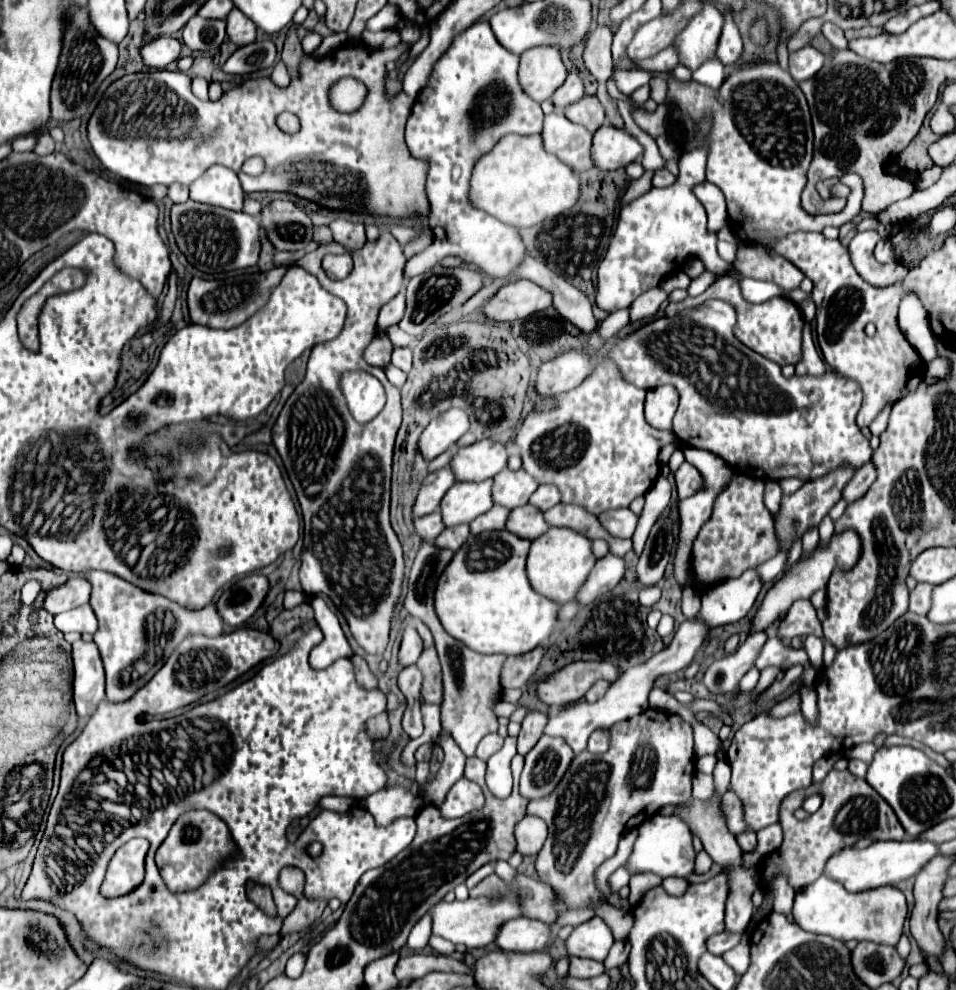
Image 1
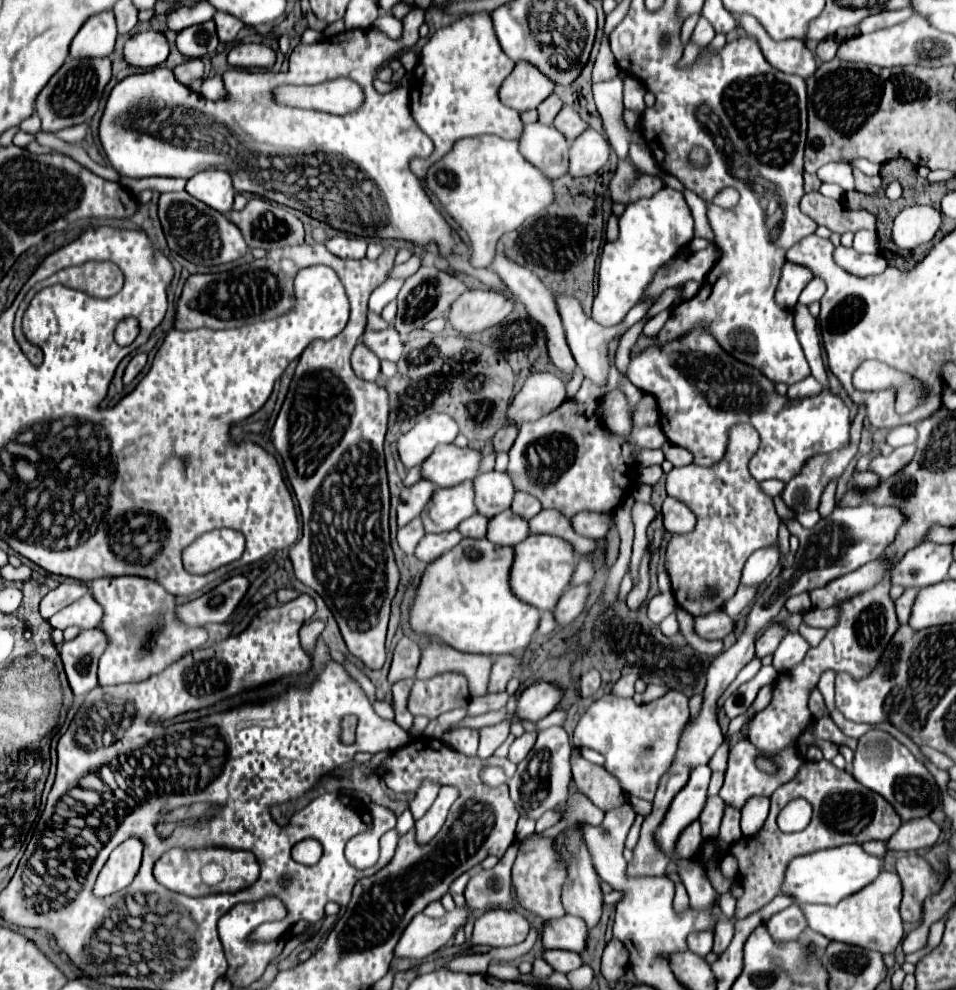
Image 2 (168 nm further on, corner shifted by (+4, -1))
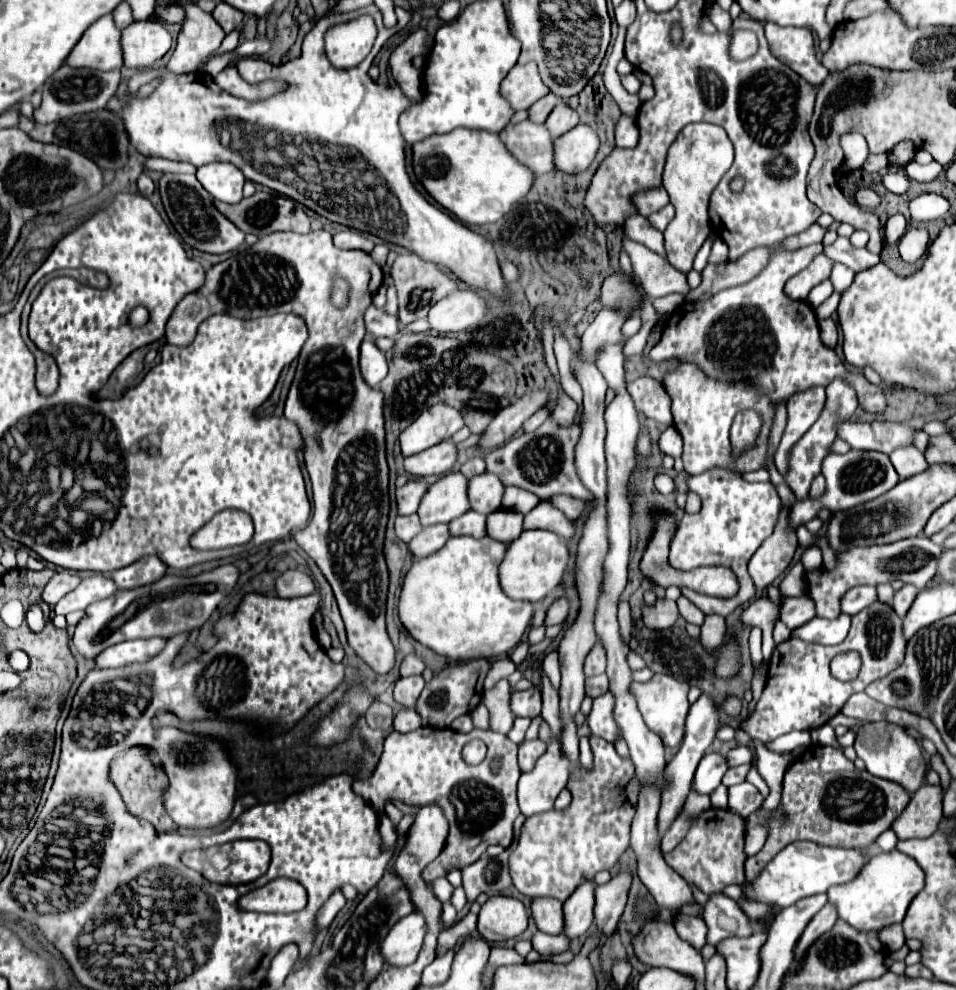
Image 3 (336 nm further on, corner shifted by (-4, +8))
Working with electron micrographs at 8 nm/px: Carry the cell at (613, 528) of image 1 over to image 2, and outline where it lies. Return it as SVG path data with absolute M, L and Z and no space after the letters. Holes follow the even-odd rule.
M582 511L572 517L572 527L576 533L592 539L606 539L612 529L612 517L606 513L590 513Z

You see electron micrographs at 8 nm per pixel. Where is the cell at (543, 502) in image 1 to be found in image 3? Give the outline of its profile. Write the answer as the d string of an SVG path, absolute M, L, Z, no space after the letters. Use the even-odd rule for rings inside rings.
M508 486L504 496L502 496L502 508L512 510L512 512L530 512L534 508L534 504L538 504L538 496L534 496L532 492L526 492L522 488L516 486Z

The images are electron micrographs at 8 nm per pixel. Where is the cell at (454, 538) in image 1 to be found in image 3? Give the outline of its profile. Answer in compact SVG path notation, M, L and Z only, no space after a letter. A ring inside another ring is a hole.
M436 524L436 526L428 526L424 528L418 536L414 536L414 540L408 542L408 550L412 552L414 558L426 558L434 552L438 552L446 540L450 538L448 526L446 524Z

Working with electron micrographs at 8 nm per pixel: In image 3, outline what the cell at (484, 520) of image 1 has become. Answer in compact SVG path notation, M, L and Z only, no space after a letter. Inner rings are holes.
M470 510L470 512L462 514L458 520L452 520L448 524L448 528L450 528L452 536L482 538L482 536L486 536L486 516Z

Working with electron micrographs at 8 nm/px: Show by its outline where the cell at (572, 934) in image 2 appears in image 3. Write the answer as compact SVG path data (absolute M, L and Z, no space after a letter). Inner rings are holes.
M532 898L532 918L538 930L546 934L560 934L564 920L562 920L562 906L556 898Z

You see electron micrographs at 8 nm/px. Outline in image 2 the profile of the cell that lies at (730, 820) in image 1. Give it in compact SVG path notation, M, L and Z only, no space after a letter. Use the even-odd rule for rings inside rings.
M710 797L706 801L706 807L702 809L700 819L698 819L700 825L702 825L702 837L704 837L704 841L718 837L718 829L720 829L724 811L726 811L726 803L720 797Z

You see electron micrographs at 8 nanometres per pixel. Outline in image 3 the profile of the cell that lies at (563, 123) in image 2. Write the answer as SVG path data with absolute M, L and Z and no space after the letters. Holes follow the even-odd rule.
M560 100L560 102L554 106L554 110L550 112L550 116L546 118L544 126L548 128L548 132L550 132L552 138L558 138L558 136L562 136L564 132L572 130L578 122L580 122L578 114L576 114L566 102Z

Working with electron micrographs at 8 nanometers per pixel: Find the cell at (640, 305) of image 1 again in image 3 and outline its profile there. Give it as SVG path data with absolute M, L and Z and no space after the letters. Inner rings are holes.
M548 418L534 432L520 434L504 446L488 452L484 456L486 472L496 474L506 486L518 486L536 494L540 500L546 500L554 494L568 494L580 500L592 500L592 494L582 486L574 468L574 446L578 442L578 432L580 428L576 424L570 428L560 428L558 424L554 424L552 418Z

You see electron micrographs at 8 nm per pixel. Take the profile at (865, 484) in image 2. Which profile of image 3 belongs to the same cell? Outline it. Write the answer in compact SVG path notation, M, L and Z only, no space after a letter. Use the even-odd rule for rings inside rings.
M850 450L848 454L828 454L822 462L822 474L826 478L824 494L820 498L806 498L804 502L796 502L788 514L790 526L798 528L802 522L810 522L822 508L838 512L842 508L854 508L858 504L864 504L866 500L874 500L894 488L900 480L886 454L866 450Z

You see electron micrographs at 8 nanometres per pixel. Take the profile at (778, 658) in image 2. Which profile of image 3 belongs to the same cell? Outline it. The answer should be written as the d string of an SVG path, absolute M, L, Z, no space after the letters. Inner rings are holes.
M844 612L834 618L814 618L806 626L794 630L792 634L806 640L806 642L818 642L818 644L838 644L846 638L850 628L850 616L844 616Z

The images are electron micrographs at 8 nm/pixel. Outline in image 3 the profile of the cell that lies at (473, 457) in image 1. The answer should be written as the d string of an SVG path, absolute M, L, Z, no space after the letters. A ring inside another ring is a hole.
M440 442L424 452L404 458L404 470L410 476L440 476L452 470L456 462L456 446L452 442Z

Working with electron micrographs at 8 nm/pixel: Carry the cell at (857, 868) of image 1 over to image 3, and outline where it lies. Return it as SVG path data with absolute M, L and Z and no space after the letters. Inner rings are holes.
M794 842L786 846L782 852L766 864L766 868L760 872L760 876L754 878L754 882L742 884L742 894L746 900L752 902L764 902L772 906L792 906L794 902L814 896L820 892L826 892L834 884L844 884L856 878L860 868L866 864L866 858L860 850L846 850L846 848L828 848L818 846L814 842Z

